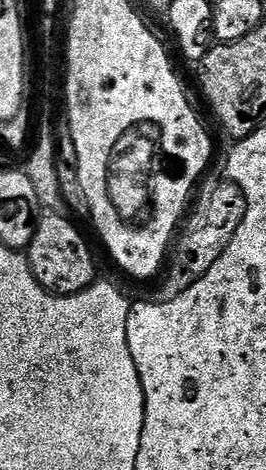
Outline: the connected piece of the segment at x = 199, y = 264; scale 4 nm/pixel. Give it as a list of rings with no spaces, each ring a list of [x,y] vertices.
[[[228,178],[222,182],[215,182],[211,188],[200,194],[198,200],[194,201],[192,210],[182,227],[177,240],[178,248],[173,252],[175,270],[173,278],[176,281],[161,289],[153,298],[154,306],[157,308],[168,308],[169,301],[177,302],[179,296],[189,294],[187,288],[197,283],[203,276],[207,276],[214,266],[212,252],[206,250],[209,246],[217,246],[216,251],[221,253],[227,250],[227,246],[234,239],[235,232],[239,231],[243,224],[243,216],[249,215],[249,190],[245,191],[235,181]]]

